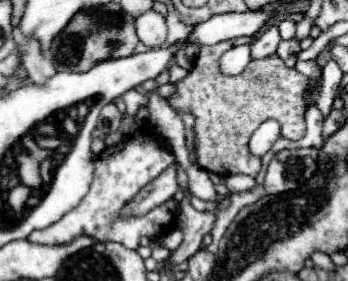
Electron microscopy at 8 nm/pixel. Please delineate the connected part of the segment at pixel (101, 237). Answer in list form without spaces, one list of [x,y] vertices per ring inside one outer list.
[[[144,129],[144,133],[146,133],[144,139],[130,137],[118,145],[106,147],[94,161],[94,167],[96,167],[94,179],[92,179],[88,195],[80,201],[80,205],[74,207],[70,213],[66,213],[54,225],[30,233],[28,239],[32,243],[42,243],[42,245],[62,245],[62,243],[72,241],[74,237],[92,235],[98,241],[116,241],[116,243],[126,245],[128,249],[138,249],[142,235],[146,235],[150,239],[166,235],[174,227],[174,215],[176,215],[176,207],[178,207],[178,203],[174,199],[156,207],[144,219],[142,217],[118,219],[120,207],[126,201],[130,201],[144,185],[148,185],[152,179],[156,179],[164,169],[168,169],[174,163],[174,155],[170,155],[172,151],[162,141],[158,141],[158,137],[154,137],[150,133],[150,129]]]

